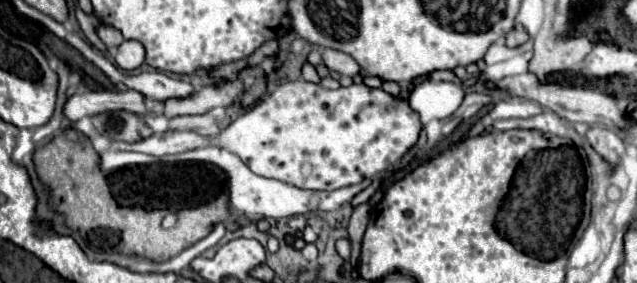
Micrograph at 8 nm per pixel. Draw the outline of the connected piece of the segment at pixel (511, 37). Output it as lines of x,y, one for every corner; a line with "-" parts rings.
517,23
517,25
507,33
507,47
519,47
519,45
523,45
527,39
529,39
529,37
527,37
527,31
523,29
523,25

